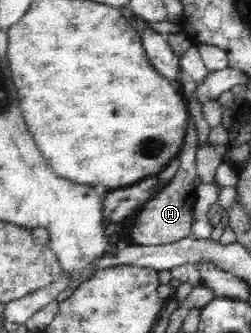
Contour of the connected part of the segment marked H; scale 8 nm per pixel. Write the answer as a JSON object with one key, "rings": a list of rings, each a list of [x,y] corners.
{"rings":[[[189,120],[184,144],[177,156],[179,167],[173,178],[165,183],[156,195],[148,200],[142,208],[134,214],[132,242],[140,246],[159,246],[191,237],[192,210],[196,199],[197,164],[196,155],[198,148],[197,130],[194,122]]]}

